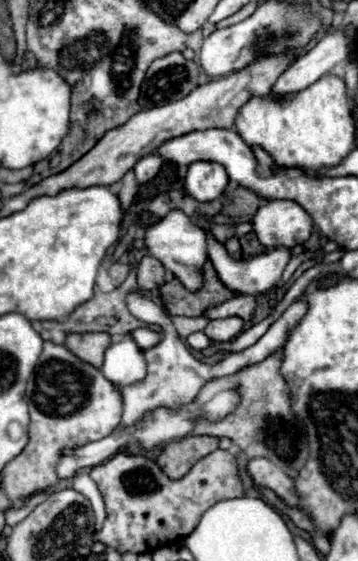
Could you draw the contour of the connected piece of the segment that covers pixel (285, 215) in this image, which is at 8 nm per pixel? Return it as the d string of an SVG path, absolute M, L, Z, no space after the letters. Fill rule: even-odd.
M270 200L258 208L254 216L254 232L268 248L280 244L292 248L310 238L314 232L314 222L294 200Z

